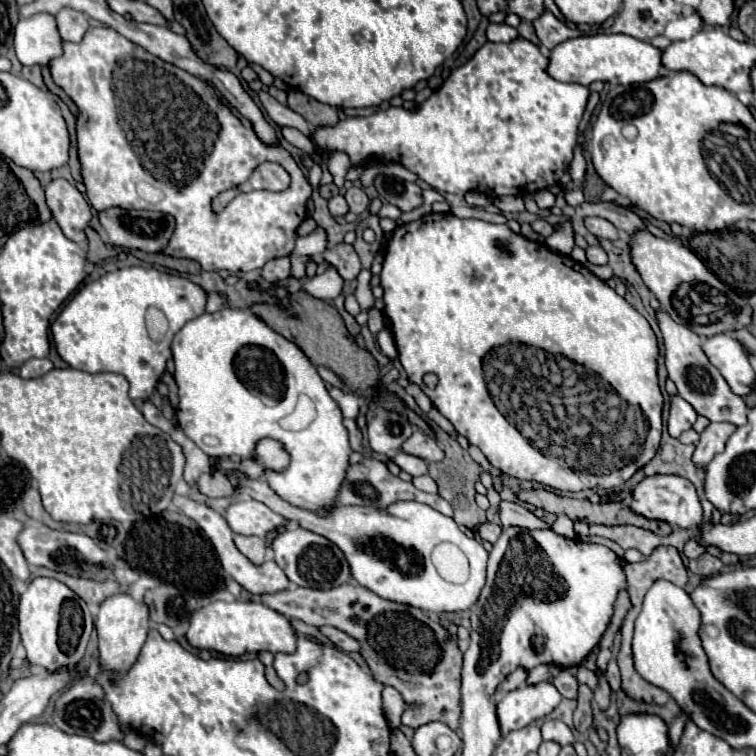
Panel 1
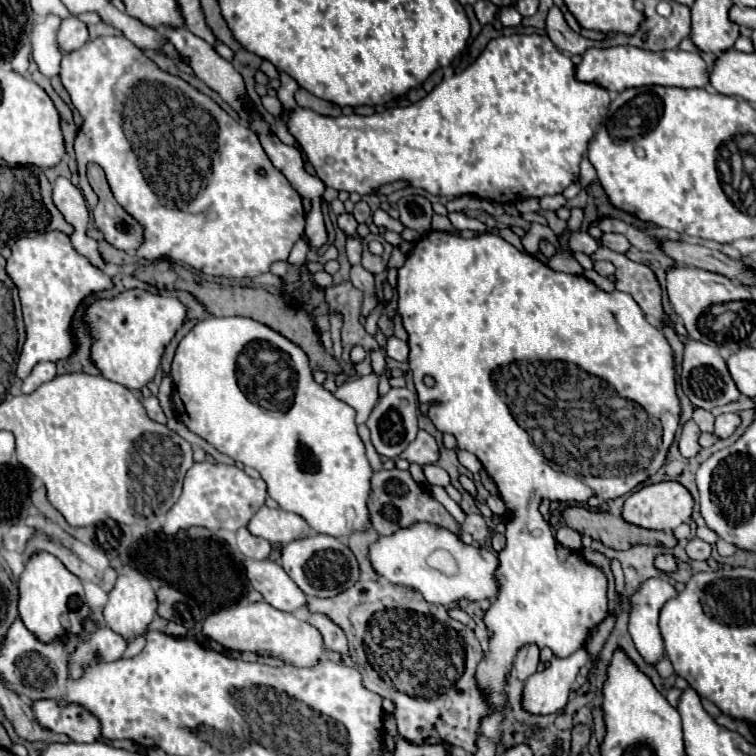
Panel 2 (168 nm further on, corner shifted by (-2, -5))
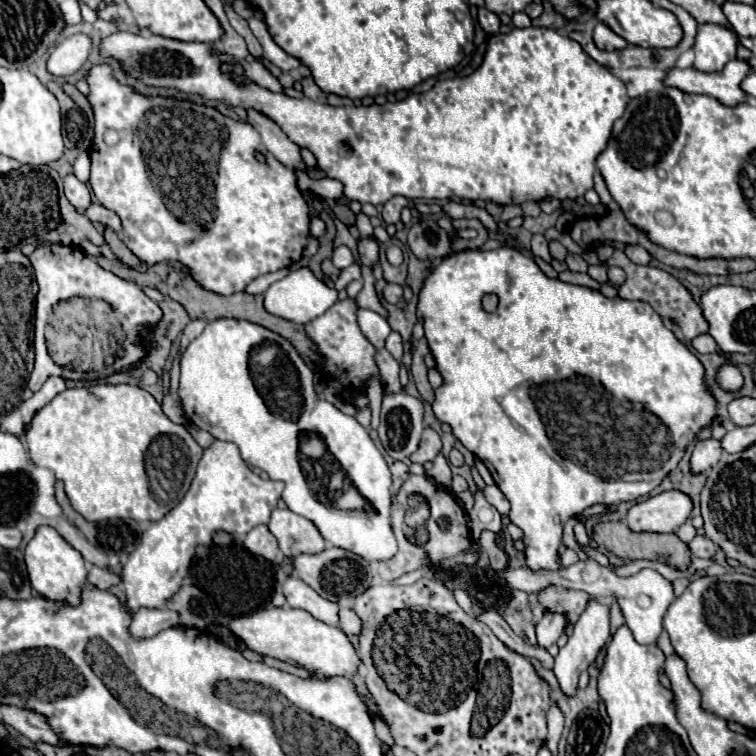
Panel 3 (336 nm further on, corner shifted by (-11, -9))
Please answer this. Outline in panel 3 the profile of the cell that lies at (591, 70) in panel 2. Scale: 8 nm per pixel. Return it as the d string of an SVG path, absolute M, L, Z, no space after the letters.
M734 59L724 65L722 71L716 73L704 73L694 67L688 69L670 69L666 71L664 85L676 87L684 93L696 93L696 95L710 95L718 99L724 105L738 105L746 99L746 93L740 91L740 81L750 73L750 67L746 61Z

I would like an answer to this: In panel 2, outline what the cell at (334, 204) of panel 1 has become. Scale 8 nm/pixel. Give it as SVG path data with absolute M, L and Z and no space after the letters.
M349 213L339 215L337 225L341 227L341 231L343 231L347 237L357 237L357 221L355 221L353 215L349 215Z

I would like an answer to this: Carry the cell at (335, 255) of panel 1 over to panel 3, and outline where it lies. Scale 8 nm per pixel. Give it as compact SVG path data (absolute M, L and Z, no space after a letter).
M388 283L388 285L384 287L384 291L382 291L382 297L384 297L384 301L388 301L388 303L392 303L392 305L402 307L402 287L400 287L400 285Z

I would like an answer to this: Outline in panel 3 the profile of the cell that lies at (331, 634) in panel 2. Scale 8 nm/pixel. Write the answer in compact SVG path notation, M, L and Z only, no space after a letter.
M340 607L338 617L340 617L340 629L342 629L348 637L360 633L360 625L362 625L362 623L360 623L358 615L356 615L350 607Z

